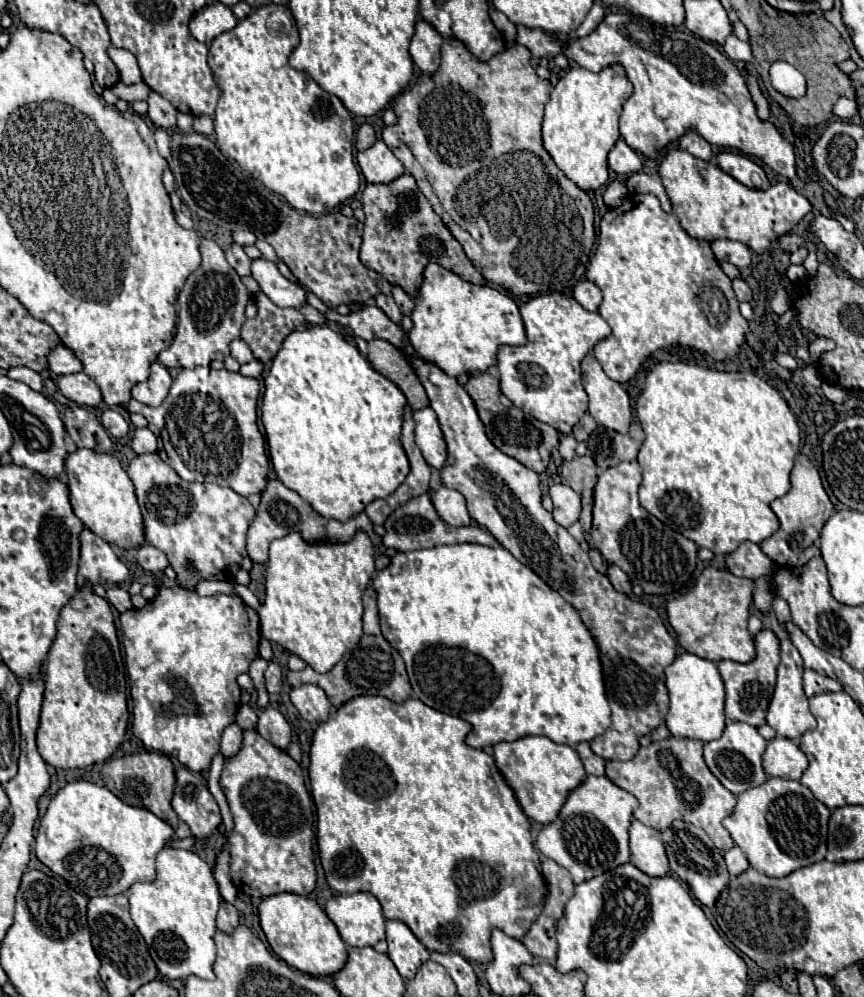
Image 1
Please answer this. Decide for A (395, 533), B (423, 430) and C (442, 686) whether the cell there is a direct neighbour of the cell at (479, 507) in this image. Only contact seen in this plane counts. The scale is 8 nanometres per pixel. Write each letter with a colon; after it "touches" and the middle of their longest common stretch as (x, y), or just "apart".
A: touches (487, 531)
B: touches (442, 434)
C: touches (580, 620)

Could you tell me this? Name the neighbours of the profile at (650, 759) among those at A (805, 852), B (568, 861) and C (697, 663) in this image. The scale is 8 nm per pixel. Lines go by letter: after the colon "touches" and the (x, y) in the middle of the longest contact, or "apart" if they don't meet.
A: touches (724, 825)
B: touches (627, 791)
C: touches (688, 738)

